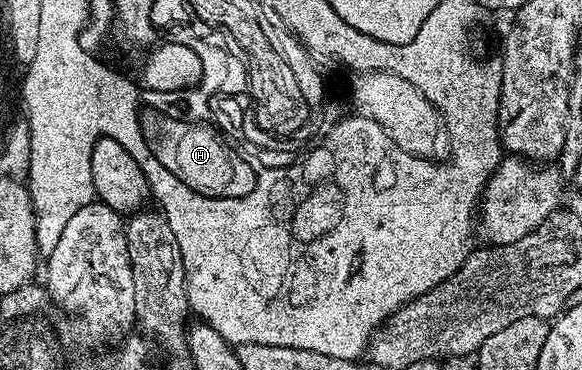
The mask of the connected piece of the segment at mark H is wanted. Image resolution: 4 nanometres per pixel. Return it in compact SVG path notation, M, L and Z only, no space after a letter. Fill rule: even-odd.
M146 113L144 115L144 129L146 129L148 137L156 139L154 149L158 153L158 157L176 175L180 175L186 183L190 183L192 187L198 187L200 191L226 197L226 189L234 185L234 179L246 177L248 167L245 167L243 161L234 159L233 153L225 150L223 143L220 143L208 127L184 126L182 123L168 125L163 121L154 120ZM160 129L162 129L162 143L160 143Z

